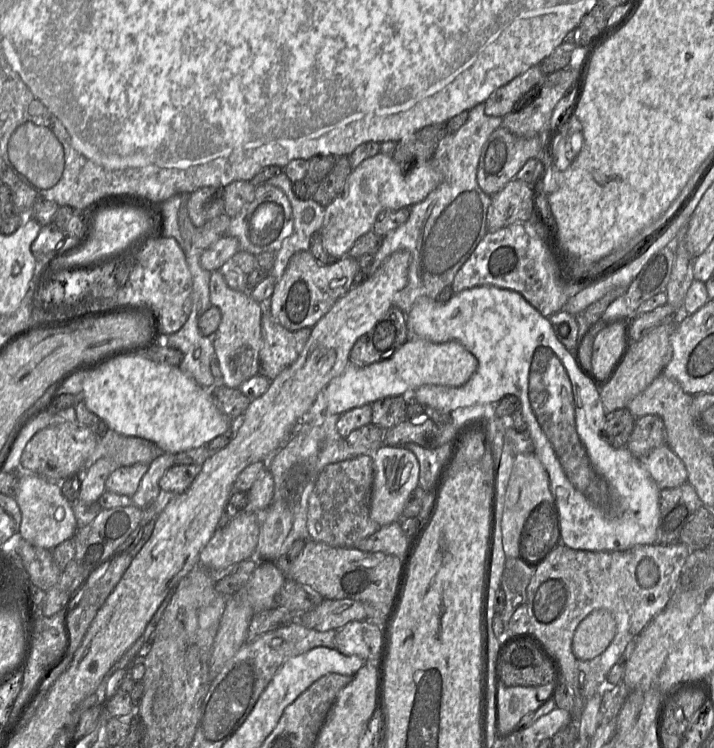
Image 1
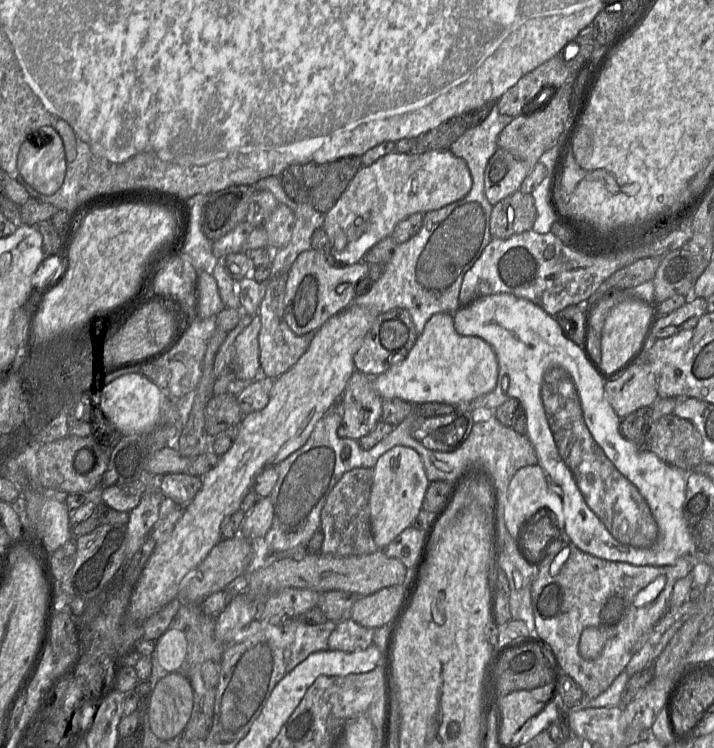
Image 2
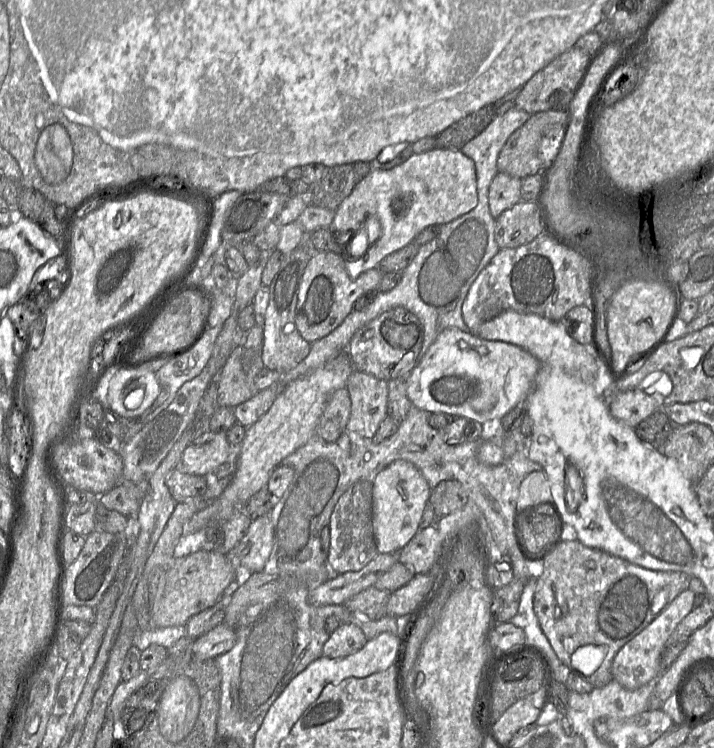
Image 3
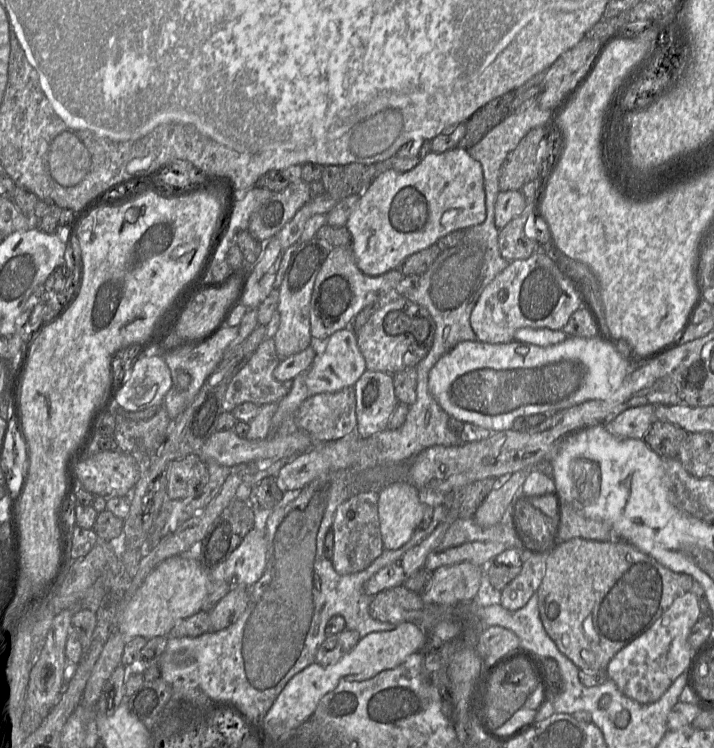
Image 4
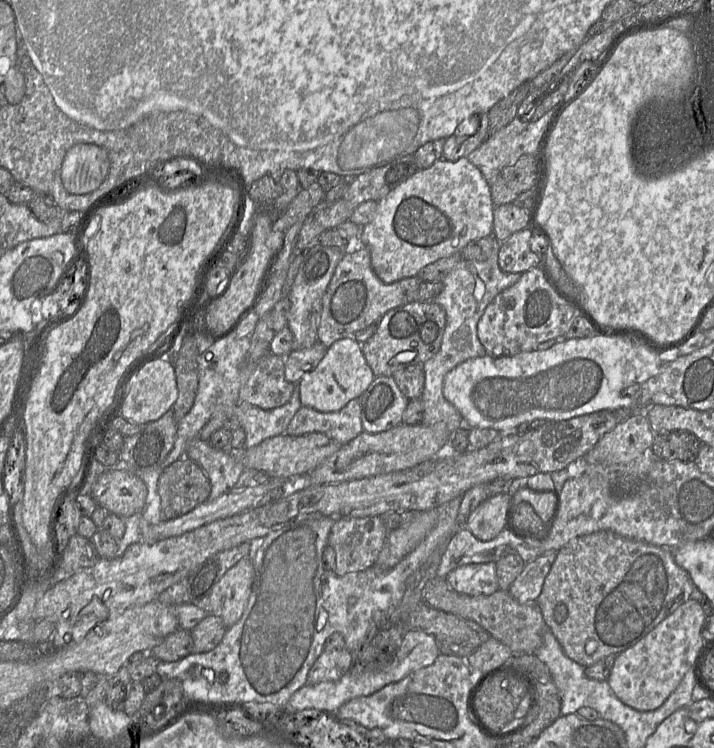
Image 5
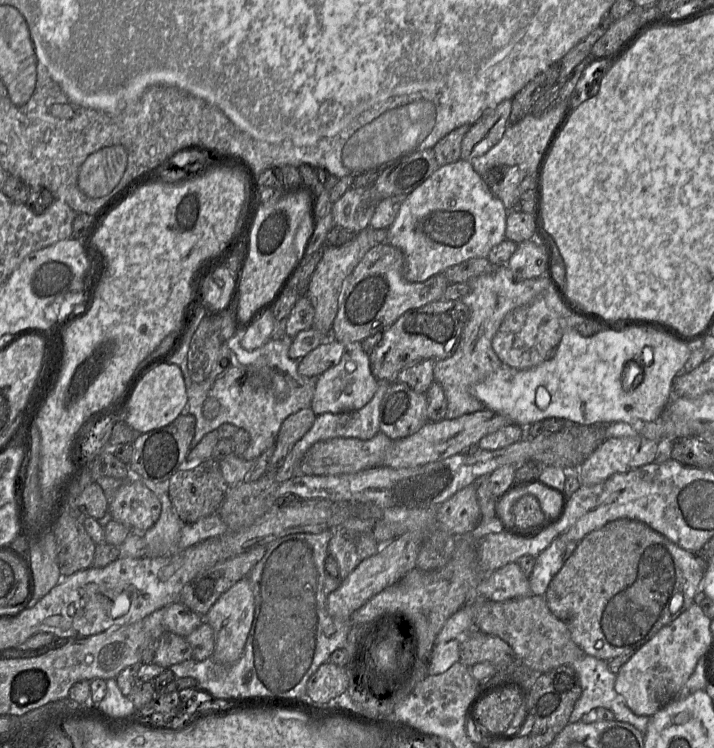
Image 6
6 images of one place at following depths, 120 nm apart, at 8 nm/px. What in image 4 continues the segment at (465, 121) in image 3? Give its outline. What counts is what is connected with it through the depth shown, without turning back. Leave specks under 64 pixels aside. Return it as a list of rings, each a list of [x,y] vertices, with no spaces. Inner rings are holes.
[[[514,92],[503,94],[479,108],[466,122],[466,133],[458,147],[469,149],[477,144],[492,128],[509,116]]]

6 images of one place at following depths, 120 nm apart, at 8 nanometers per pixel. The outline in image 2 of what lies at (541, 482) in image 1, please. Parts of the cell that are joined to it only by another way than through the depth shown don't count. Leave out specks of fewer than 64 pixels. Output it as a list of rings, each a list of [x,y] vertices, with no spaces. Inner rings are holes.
[[[539,464],[520,468],[512,477],[504,506],[504,522],[510,535],[517,540],[523,526],[550,501],[550,489]]]

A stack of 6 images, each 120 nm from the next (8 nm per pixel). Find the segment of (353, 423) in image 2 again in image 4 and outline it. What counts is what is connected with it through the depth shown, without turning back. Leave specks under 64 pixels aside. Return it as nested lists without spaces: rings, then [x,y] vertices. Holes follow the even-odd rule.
[[[367,369],[354,384],[356,394],[356,433],[369,438],[387,429],[399,403],[391,374]]]

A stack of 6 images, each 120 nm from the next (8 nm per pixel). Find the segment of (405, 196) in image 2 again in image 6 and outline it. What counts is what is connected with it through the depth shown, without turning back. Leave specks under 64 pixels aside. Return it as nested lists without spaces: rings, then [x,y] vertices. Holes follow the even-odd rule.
[[[459,159],[440,166],[422,184],[406,195],[394,222],[387,229],[387,243],[400,249],[404,255],[404,278],[409,282],[423,282],[470,258],[487,258],[490,250],[506,239],[506,220],[509,211],[513,210],[508,210],[490,191],[470,161]]]

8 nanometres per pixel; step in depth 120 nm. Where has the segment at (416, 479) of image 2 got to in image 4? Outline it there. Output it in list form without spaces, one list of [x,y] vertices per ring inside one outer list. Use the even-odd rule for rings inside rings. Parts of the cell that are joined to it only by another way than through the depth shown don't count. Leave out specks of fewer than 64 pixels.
[[[395,482],[378,492],[378,519],[384,549],[395,550],[413,536],[421,520],[423,494],[407,482]]]

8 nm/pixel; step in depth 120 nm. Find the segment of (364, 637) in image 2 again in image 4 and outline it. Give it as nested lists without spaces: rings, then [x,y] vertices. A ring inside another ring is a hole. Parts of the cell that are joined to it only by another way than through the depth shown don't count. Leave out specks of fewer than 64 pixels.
[[[350,629],[326,638],[317,651],[315,662],[322,666],[337,663],[355,648],[360,639],[360,634]]]

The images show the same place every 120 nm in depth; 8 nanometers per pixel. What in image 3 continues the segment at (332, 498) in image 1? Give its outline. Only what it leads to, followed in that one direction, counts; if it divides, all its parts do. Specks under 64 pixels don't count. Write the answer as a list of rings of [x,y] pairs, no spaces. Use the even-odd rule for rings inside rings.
[[[358,482],[339,498],[333,509],[329,523],[331,542],[327,559],[338,574],[359,571],[379,554],[372,523],[372,490],[372,482]]]

